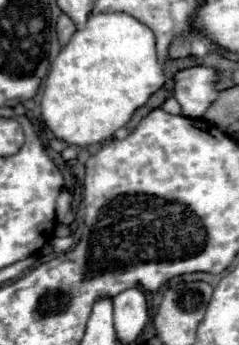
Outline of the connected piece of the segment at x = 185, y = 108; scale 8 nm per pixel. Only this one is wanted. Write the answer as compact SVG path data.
M208 67L178 71L174 81L174 97L178 99L184 117L202 117L218 95L218 91L214 89L218 77L214 75L214 69Z

